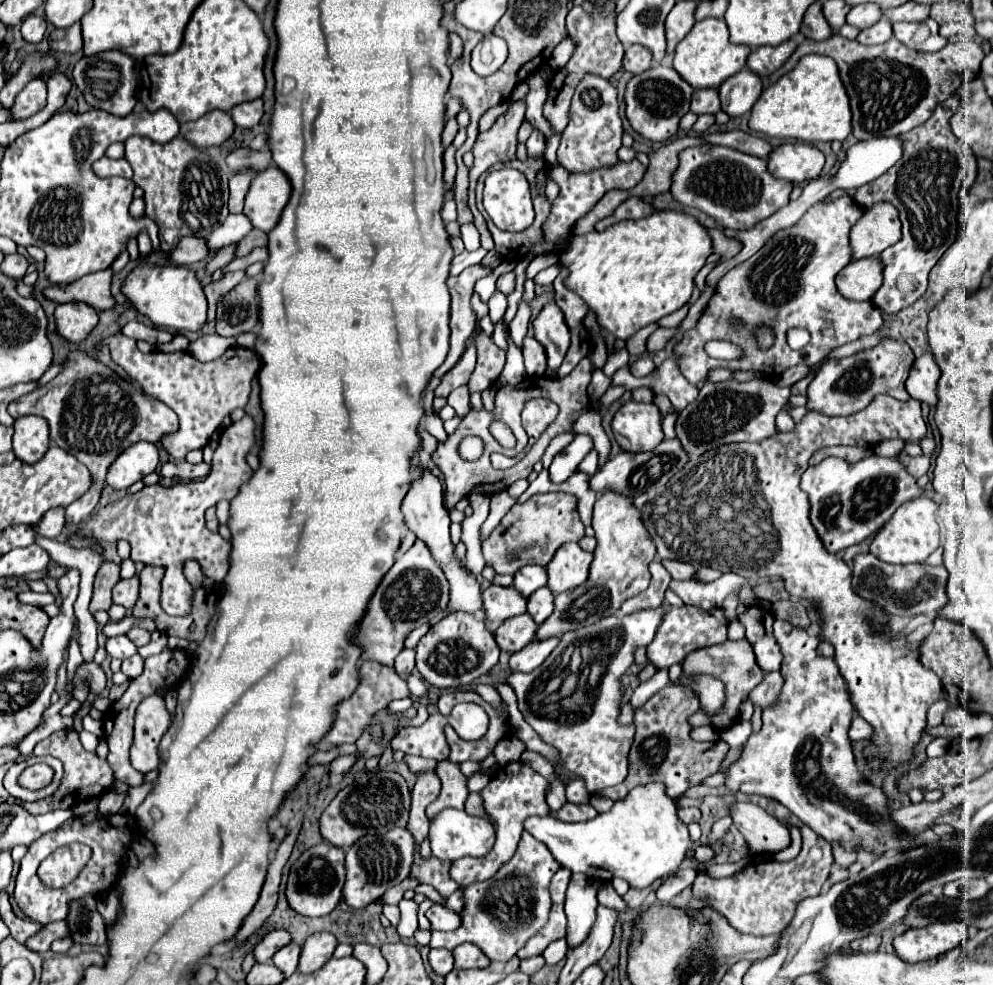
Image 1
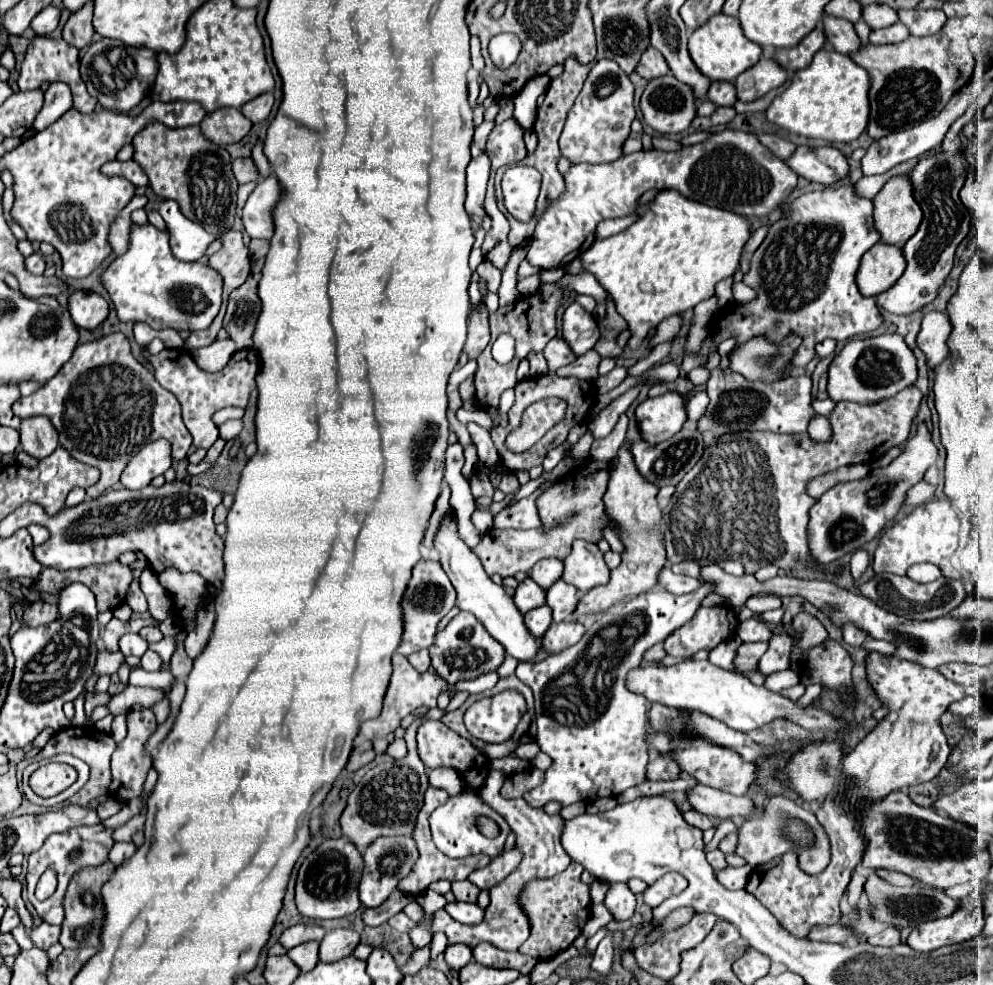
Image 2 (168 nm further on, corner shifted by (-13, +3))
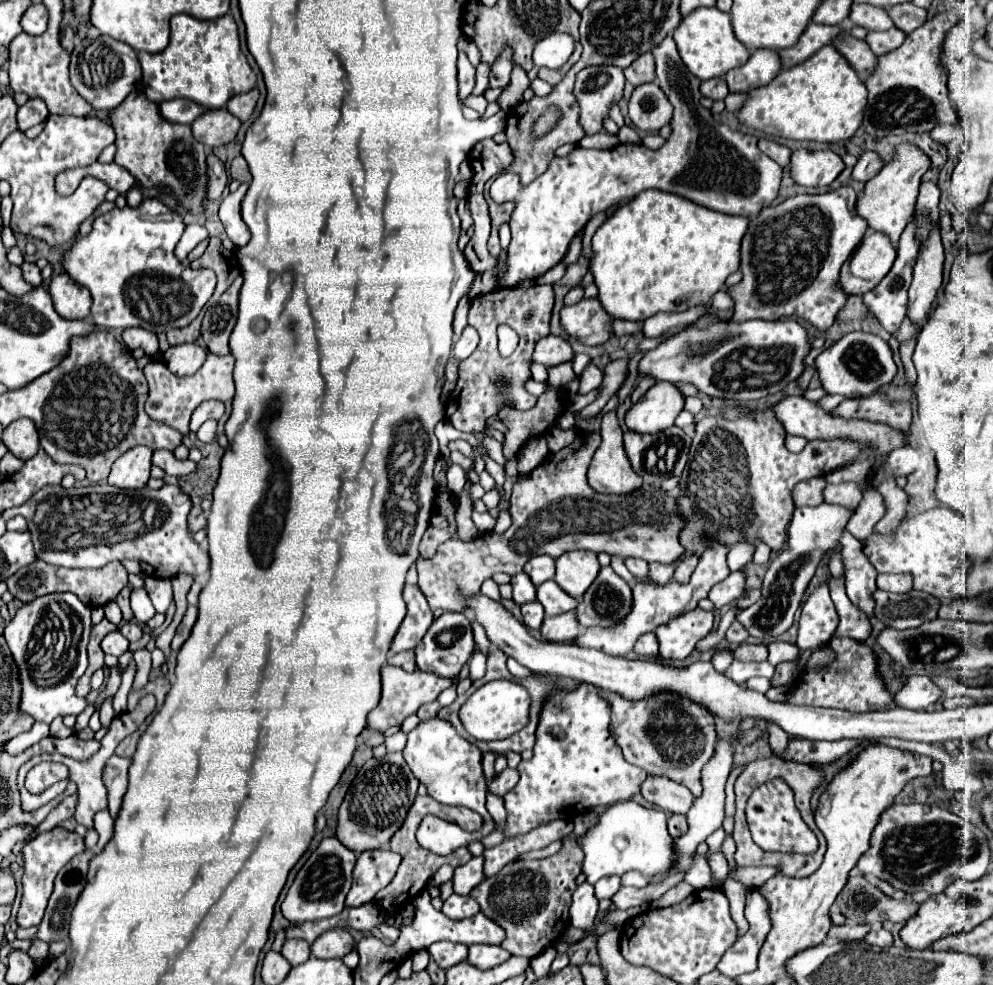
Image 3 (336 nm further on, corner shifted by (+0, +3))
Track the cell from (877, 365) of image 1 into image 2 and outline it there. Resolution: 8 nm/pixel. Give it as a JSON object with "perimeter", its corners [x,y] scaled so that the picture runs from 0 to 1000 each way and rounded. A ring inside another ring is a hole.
{"perimeter":[[[889,339],[881,343],[871,343],[871,345],[855,345],[845,359],[835,370],[835,390],[833,398],[835,404],[841,408],[853,406],[853,408],[865,408],[865,410],[881,410],[887,406],[893,406],[901,402],[905,396],[917,392],[923,384],[923,372],[921,372],[921,361],[911,349],[911,345],[905,339]]]}

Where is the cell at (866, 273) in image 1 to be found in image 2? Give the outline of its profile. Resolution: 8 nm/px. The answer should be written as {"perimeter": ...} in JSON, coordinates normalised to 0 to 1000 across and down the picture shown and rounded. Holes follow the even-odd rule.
{"perimeter":[[[883,246],[867,262],[861,288],[869,301],[885,301],[895,294],[911,274],[911,260],[905,250]]]}

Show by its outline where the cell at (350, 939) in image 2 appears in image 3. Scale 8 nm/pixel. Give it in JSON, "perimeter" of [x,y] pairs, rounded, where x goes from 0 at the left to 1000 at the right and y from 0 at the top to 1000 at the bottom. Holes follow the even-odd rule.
{"perimeter":[[[330,944],[320,950],[312,964],[314,971],[330,975],[330,973],[346,973],[356,962],[356,952],[348,944]]]}

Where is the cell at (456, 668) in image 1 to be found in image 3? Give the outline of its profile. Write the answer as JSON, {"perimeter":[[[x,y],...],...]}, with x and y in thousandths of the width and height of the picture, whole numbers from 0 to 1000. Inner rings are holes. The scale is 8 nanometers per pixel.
{"perimeter":[[[447,621],[443,627],[435,631],[427,650],[419,656],[419,674],[427,682],[435,682],[445,688],[459,688],[475,668],[477,660],[479,660],[479,652],[473,629],[465,621]]]}

